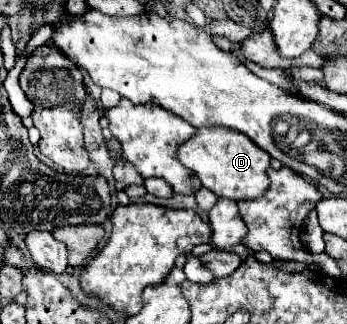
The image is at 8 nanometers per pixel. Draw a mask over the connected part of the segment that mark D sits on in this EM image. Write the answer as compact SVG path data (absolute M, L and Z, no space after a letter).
M198 127L196 133L184 141L180 147L178 147L178 159L182 165L186 165L188 169L192 169L202 185L206 189L210 189L214 195L218 197L230 197L234 201L240 201L240 199L254 199L254 197L260 197L270 181L266 179L266 169L270 167L270 155L262 149L258 149L258 145L254 145L244 133L236 131L236 129L226 129L226 127Z

